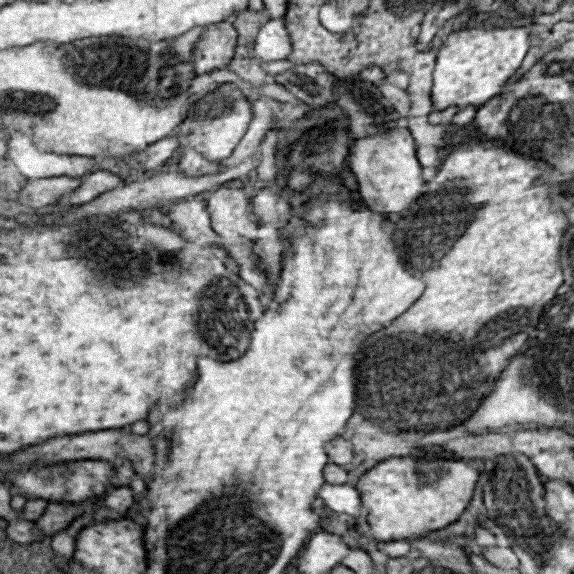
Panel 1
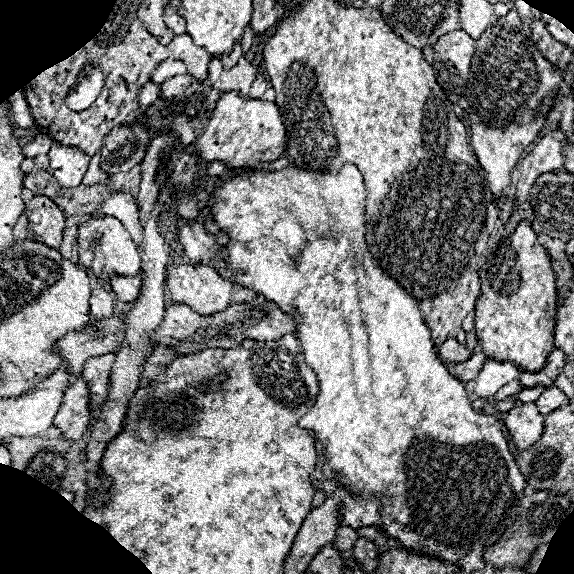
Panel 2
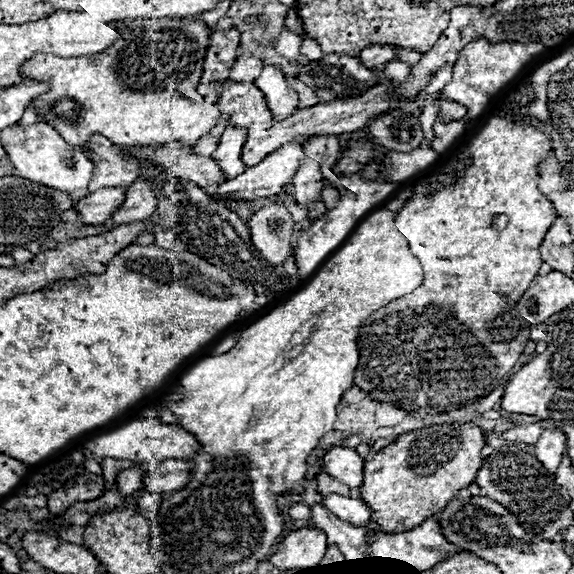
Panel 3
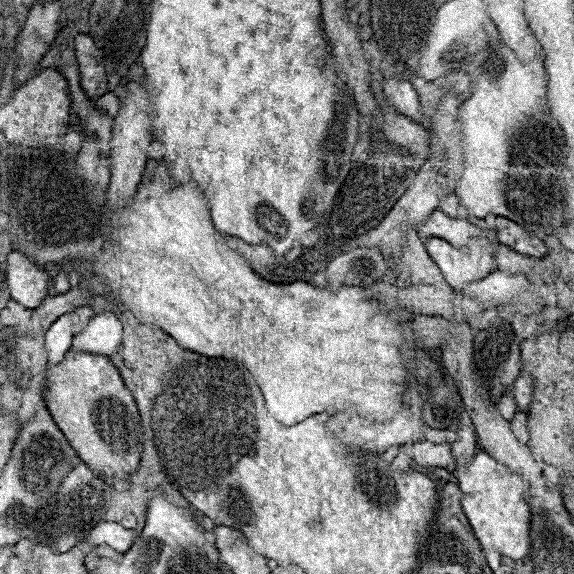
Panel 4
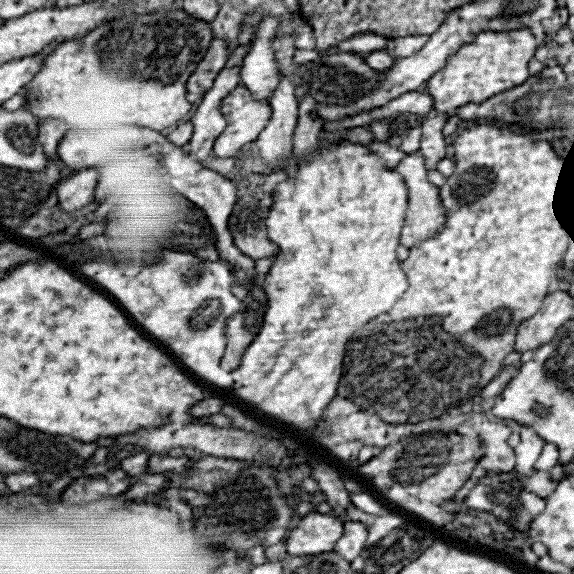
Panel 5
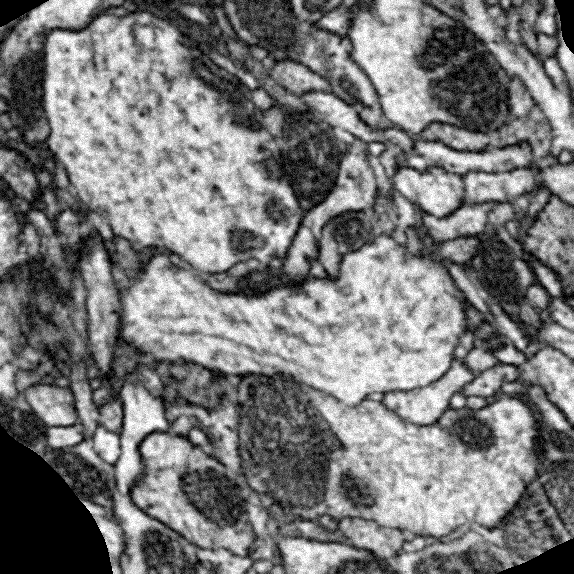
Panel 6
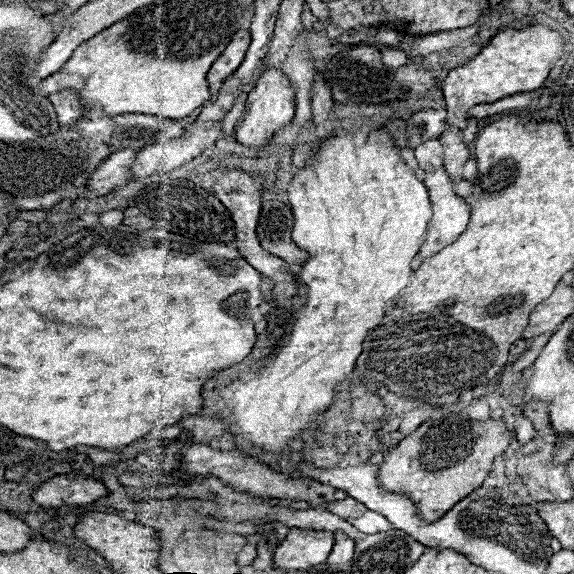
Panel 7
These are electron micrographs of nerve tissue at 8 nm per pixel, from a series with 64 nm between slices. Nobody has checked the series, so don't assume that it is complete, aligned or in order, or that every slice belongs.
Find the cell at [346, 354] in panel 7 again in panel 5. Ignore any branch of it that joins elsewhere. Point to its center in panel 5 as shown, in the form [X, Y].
[339, 224]

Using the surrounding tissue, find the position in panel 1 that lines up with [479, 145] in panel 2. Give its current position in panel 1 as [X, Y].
[514, 372]

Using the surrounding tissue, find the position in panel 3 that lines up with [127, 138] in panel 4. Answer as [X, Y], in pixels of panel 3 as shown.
[143, 445]

